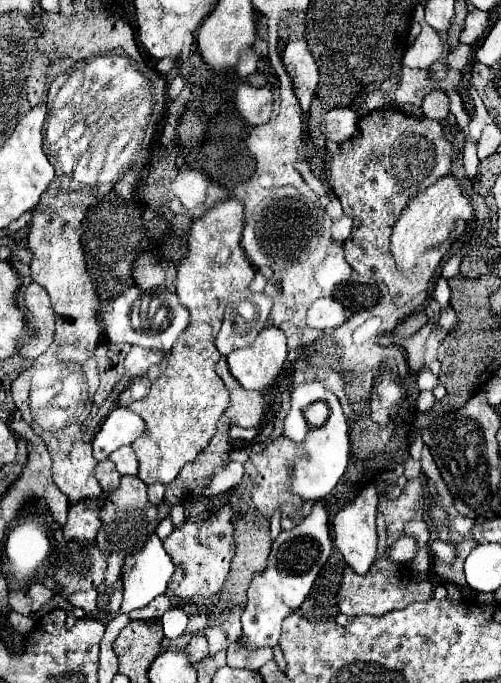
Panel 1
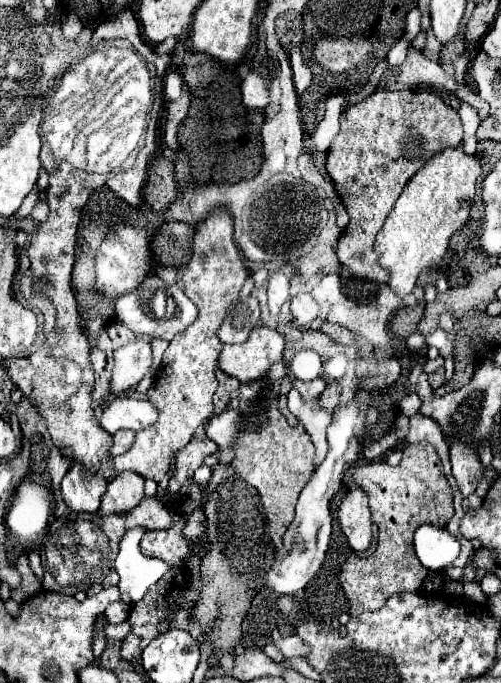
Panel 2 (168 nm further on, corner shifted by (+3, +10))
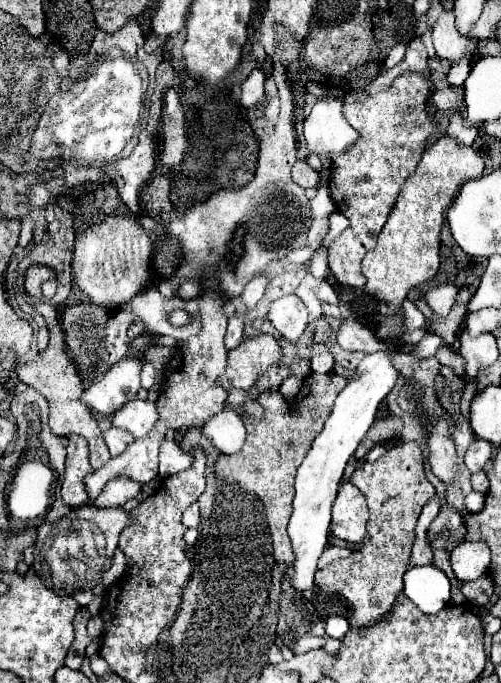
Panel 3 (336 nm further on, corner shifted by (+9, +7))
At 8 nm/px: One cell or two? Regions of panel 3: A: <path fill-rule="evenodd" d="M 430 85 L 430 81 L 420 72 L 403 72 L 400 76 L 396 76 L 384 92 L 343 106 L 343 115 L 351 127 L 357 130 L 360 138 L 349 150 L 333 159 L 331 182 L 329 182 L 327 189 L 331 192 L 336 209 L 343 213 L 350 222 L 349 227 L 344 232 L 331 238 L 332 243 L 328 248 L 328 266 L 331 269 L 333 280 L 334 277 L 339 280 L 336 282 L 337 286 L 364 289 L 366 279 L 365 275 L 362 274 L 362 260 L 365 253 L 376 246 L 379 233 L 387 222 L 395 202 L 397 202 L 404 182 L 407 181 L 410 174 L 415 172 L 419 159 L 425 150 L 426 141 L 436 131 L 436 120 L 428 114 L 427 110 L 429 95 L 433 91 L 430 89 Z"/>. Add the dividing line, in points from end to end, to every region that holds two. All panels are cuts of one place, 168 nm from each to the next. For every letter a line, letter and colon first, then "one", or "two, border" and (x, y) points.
A: one

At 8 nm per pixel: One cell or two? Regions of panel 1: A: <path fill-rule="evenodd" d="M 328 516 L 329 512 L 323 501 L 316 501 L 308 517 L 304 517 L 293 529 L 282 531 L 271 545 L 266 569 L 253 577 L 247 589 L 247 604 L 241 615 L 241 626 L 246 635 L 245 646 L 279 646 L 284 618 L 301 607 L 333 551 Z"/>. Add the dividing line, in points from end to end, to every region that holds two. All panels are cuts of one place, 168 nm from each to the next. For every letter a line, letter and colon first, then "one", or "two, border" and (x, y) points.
A: one

